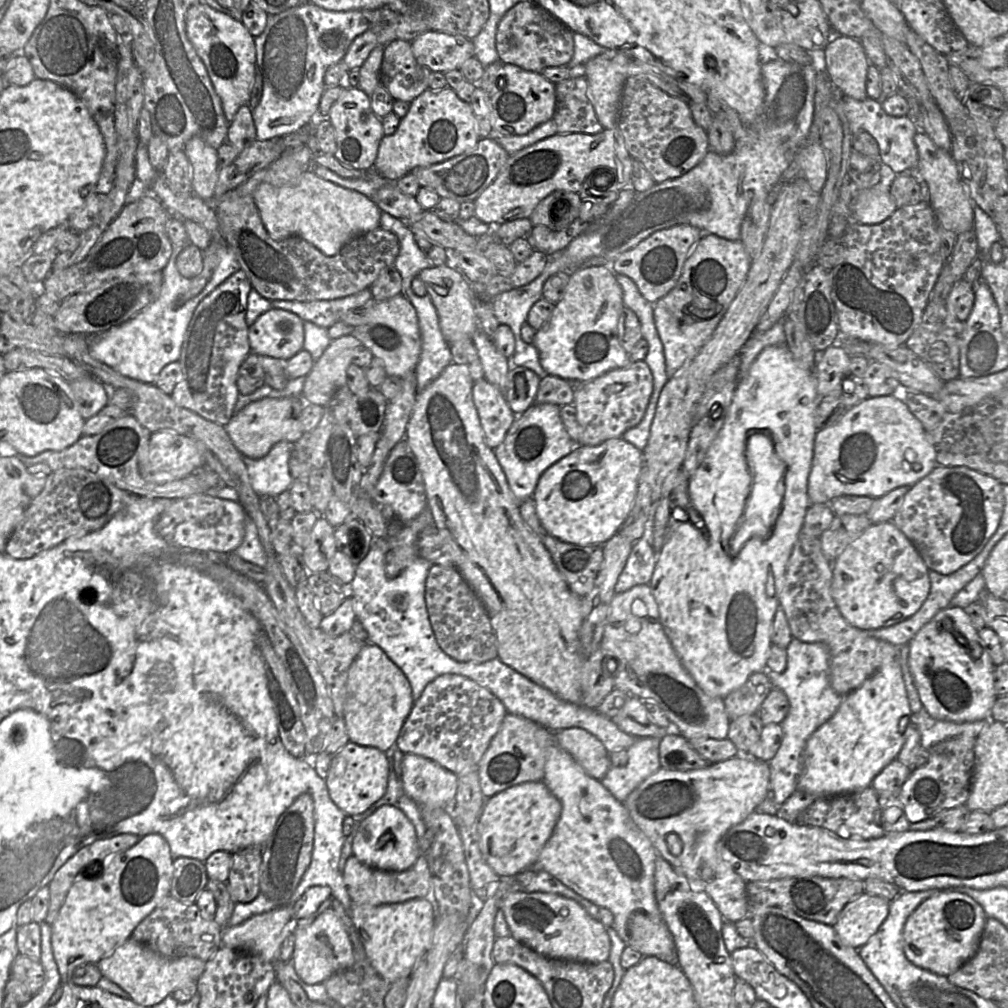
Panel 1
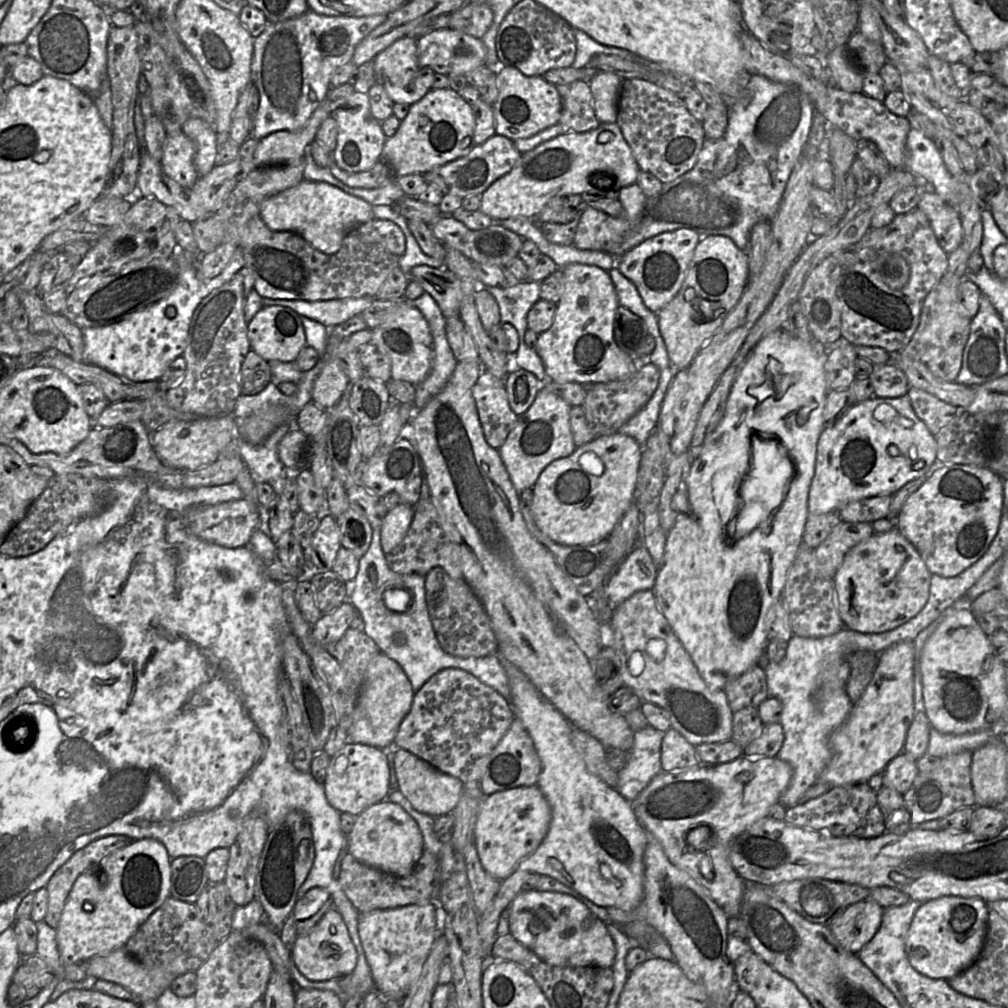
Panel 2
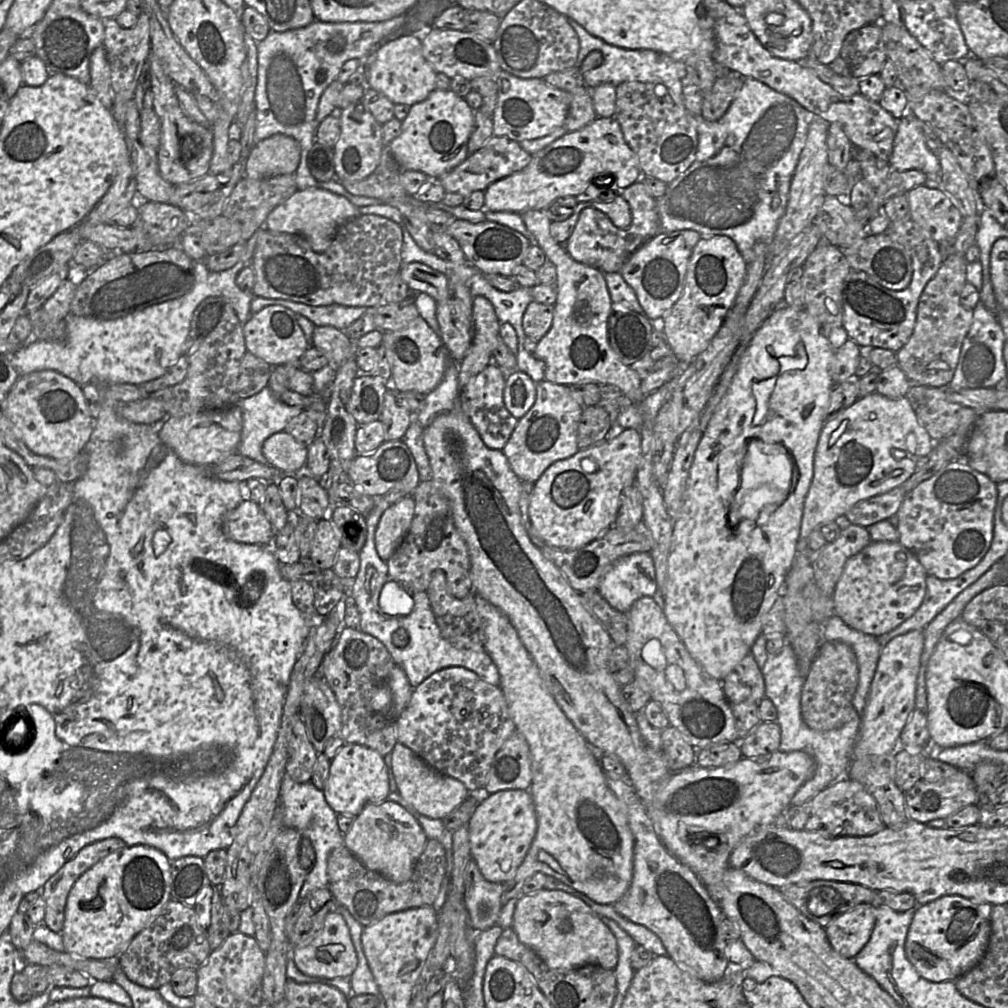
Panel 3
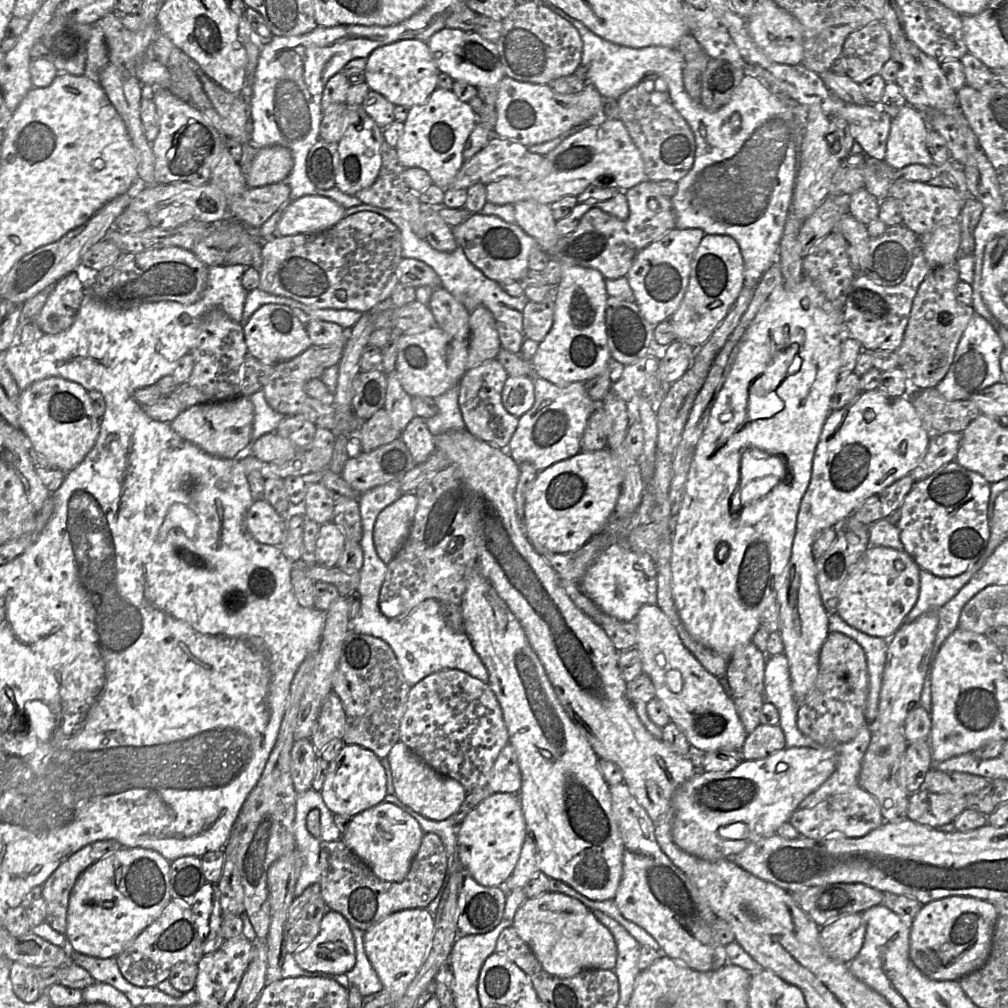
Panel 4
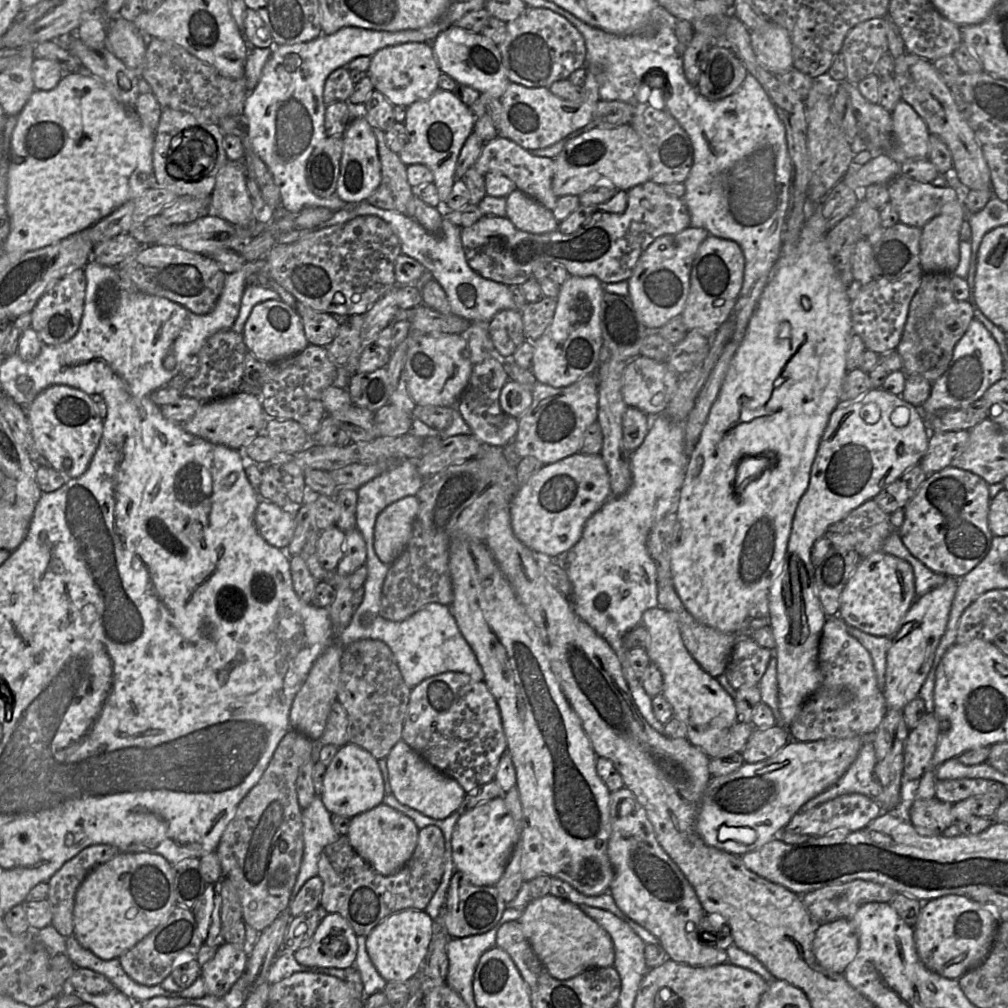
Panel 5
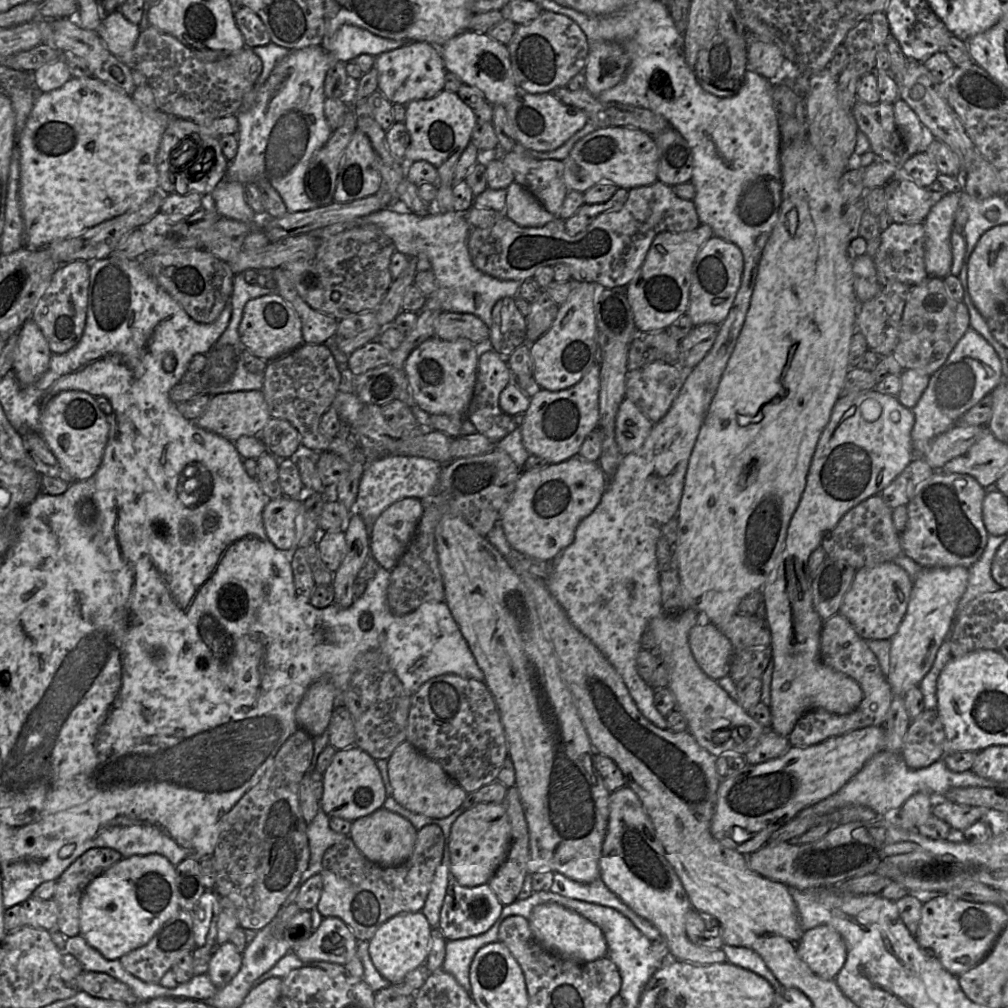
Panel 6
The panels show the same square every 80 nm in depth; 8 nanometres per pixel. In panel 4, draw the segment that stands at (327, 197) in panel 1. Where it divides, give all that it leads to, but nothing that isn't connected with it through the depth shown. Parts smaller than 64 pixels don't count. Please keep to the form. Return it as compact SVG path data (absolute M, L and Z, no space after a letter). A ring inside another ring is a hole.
M319 195L303 196L283 207L276 233L280 236L319 233L344 217L345 208L337 202Z

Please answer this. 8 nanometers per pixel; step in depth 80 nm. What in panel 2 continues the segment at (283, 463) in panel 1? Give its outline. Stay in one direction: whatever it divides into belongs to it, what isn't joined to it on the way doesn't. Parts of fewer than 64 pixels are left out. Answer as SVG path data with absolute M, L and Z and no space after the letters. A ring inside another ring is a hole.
M290 423L278 427L261 445L251 445L238 438L238 453L256 483L269 484L281 495L288 471L278 456L278 445L290 430Z

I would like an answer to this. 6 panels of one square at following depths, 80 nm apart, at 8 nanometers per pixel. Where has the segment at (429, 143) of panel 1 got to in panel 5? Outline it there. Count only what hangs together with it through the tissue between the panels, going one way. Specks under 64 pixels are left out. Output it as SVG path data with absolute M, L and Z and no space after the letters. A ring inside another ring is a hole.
M439 88L429 99L416 101L407 107L404 126L407 130L408 142L398 153L400 160L406 165L422 164L428 167L434 176L434 185L438 190L441 204L445 204L456 181L455 169L460 152L469 135L473 132L477 117L453 92Z

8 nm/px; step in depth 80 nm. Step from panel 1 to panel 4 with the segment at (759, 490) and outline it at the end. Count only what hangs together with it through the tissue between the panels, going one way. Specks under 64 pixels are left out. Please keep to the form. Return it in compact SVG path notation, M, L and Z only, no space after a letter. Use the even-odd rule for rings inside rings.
M749 447L742 454L740 488L767 476L776 476L780 480L786 479L788 476L786 457L777 452Z

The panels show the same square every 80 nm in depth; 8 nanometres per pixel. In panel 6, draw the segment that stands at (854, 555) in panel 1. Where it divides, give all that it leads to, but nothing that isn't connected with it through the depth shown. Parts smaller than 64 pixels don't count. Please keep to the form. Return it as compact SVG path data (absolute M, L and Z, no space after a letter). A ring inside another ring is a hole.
M895 561L862 567L856 570L839 613L849 620L857 634L864 639L891 638L905 616L912 588L912 578Z

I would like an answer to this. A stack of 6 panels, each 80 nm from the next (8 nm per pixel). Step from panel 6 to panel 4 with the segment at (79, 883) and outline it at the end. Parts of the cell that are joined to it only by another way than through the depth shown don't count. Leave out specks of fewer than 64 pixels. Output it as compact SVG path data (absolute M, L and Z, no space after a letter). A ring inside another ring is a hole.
M115 840L96 841L63 862L42 886L42 896L47 904L45 922L58 933L65 934L69 898L77 879L92 864L121 848Z

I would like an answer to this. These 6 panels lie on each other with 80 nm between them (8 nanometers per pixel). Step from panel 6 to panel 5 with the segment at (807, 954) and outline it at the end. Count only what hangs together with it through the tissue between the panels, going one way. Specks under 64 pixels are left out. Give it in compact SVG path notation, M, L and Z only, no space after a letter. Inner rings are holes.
M837 918L816 926L812 951L818 964L832 973L841 973L858 951L858 936L848 918Z

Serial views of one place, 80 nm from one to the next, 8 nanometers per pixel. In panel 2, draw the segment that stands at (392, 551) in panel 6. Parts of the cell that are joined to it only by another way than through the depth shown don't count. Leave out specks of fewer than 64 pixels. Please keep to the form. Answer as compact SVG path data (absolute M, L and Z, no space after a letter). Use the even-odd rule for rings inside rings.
M400 503L383 518L380 528L381 547L385 554L397 547L406 536L414 517L414 507Z

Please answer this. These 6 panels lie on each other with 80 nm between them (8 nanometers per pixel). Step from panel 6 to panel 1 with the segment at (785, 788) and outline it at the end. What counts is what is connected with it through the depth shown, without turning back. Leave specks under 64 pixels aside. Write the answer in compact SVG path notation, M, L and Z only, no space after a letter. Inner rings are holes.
M734 757L688 772L661 767L632 791L623 803L658 855L686 876L696 890L706 892L725 921L736 923L749 916L747 882L719 857L716 845L730 828L756 811L768 795L769 764ZM669 833L676 833L682 841L679 855L673 855L666 844Z

